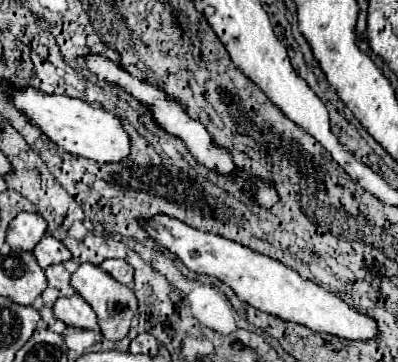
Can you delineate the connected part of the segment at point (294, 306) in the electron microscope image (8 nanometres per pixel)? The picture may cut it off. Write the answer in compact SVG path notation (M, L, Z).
M158 214L142 222L146 234L158 242L162 248L176 254L176 258L192 272L214 276L228 284L234 294L248 302L250 306L274 314L282 320L296 322L302 326L308 326L314 332L328 332L346 340L368 340L378 334L378 326L372 318L356 312L352 306L342 302L336 294L320 288L312 280L304 280L298 272L290 270L282 262L258 254L238 242L232 242L228 238L222 238L218 234L202 232L196 228L190 228L188 224L182 224L180 220L174 220L172 216Z

